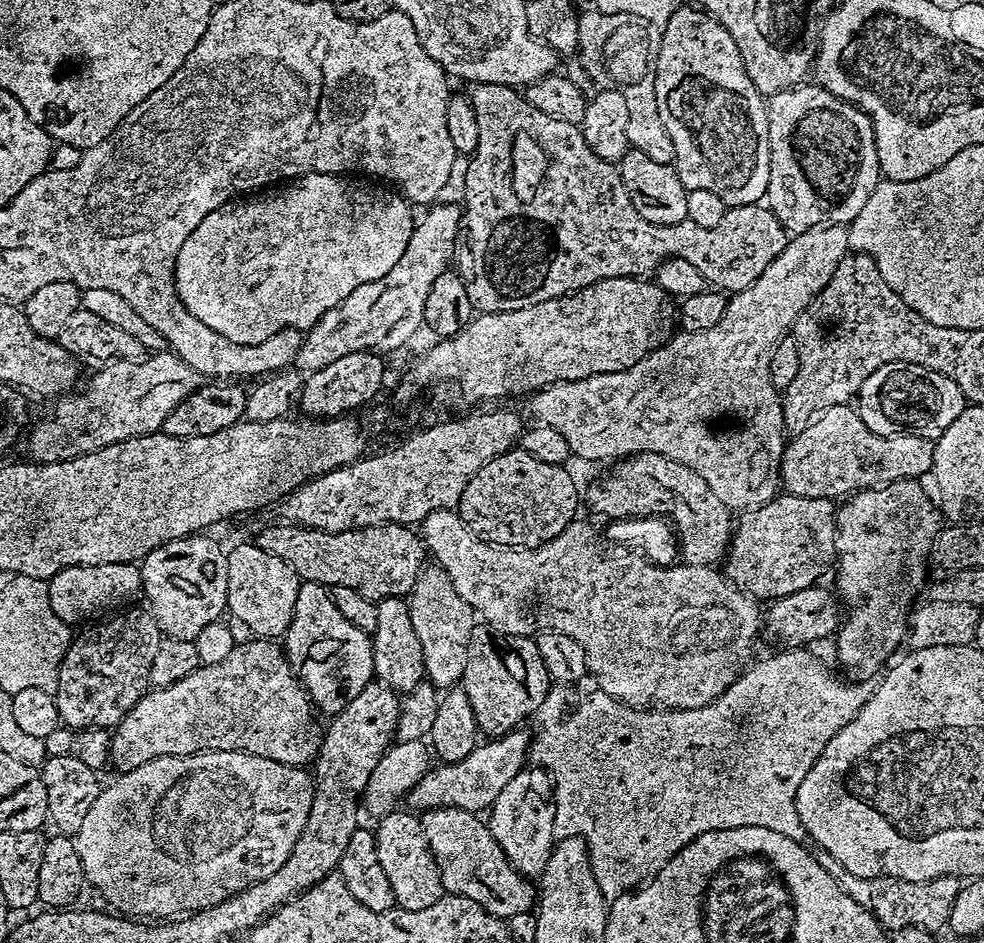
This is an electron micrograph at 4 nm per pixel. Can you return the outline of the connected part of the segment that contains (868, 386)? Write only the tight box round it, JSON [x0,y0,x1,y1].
[858,362,966,441]

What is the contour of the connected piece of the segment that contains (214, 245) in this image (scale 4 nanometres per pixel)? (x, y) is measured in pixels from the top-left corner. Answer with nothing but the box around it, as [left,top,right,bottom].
[176,172,414,346]

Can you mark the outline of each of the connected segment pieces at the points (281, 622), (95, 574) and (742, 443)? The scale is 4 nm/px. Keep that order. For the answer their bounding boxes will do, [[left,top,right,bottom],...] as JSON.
[[227,542,301,638],[48,563,142,626],[532,224,849,510]]

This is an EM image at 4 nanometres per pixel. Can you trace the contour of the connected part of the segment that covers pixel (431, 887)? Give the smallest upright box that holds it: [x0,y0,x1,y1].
[374,810,444,912]

